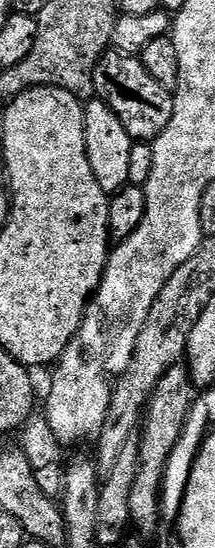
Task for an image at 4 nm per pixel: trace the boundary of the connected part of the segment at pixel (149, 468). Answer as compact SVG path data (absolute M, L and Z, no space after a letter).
M182 363L174 364L159 379L155 393L151 395L139 443L137 482L133 483L133 492L129 499L129 510L134 527L139 527L143 532L155 532L158 530L159 524L161 525L161 497L167 474L167 464L185 430L187 419L191 417L196 399L197 385L192 379L192 370Z

